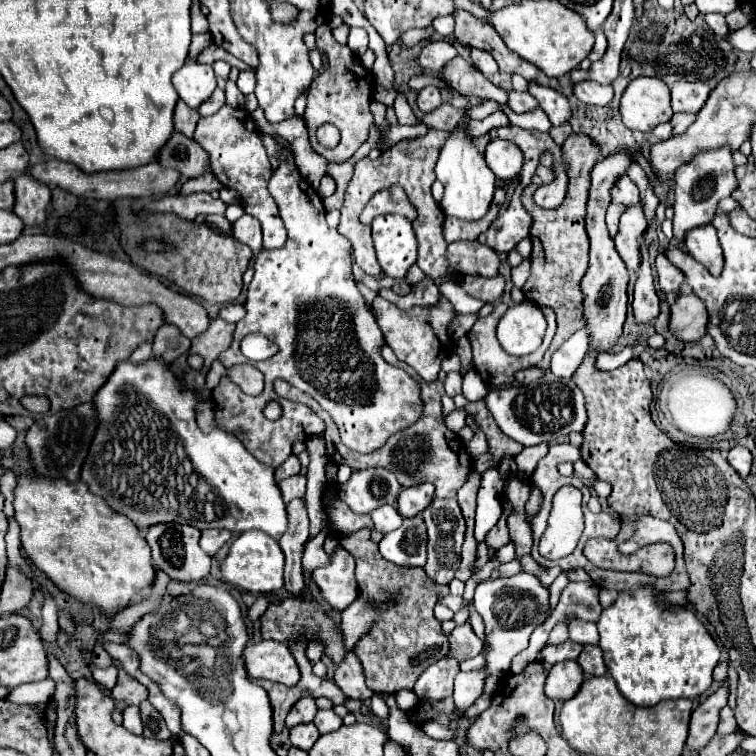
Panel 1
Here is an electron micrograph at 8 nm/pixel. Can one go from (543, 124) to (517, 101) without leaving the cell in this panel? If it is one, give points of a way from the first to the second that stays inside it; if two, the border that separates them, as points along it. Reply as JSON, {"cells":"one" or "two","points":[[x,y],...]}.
{"cells":"two","points":[[508,104],[518,114],[527,113],[527,111],[531,111],[531,109],[535,109],[538,106]]}

